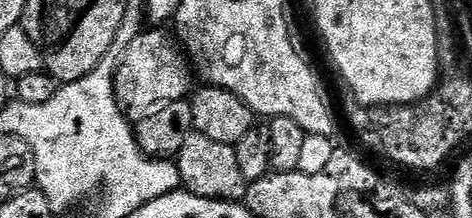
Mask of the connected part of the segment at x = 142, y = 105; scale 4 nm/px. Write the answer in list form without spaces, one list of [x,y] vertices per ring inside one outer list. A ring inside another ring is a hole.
[[[164,29],[148,30],[142,31],[127,47],[114,79],[116,104],[132,123],[140,122],[160,106],[185,98],[194,80],[191,64],[179,40]]]

